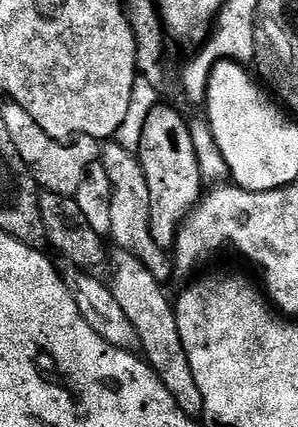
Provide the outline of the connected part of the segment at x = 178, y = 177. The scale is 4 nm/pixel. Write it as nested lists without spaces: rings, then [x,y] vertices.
[[[158,106],[151,110],[146,125],[143,126],[139,159],[147,178],[147,190],[151,190],[149,236],[160,248],[172,249],[173,243],[177,241],[178,228],[203,195],[189,120],[181,117],[173,108]]]

